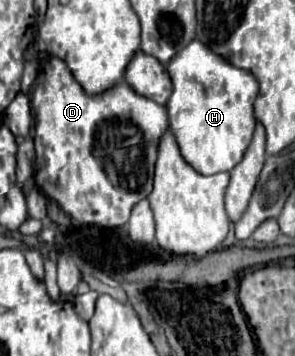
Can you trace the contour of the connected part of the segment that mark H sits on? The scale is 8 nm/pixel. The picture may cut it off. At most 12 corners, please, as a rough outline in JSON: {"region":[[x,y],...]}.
{"region":[[197,39],[169,61],[183,159],[231,171],[253,137],[255,77]]}

